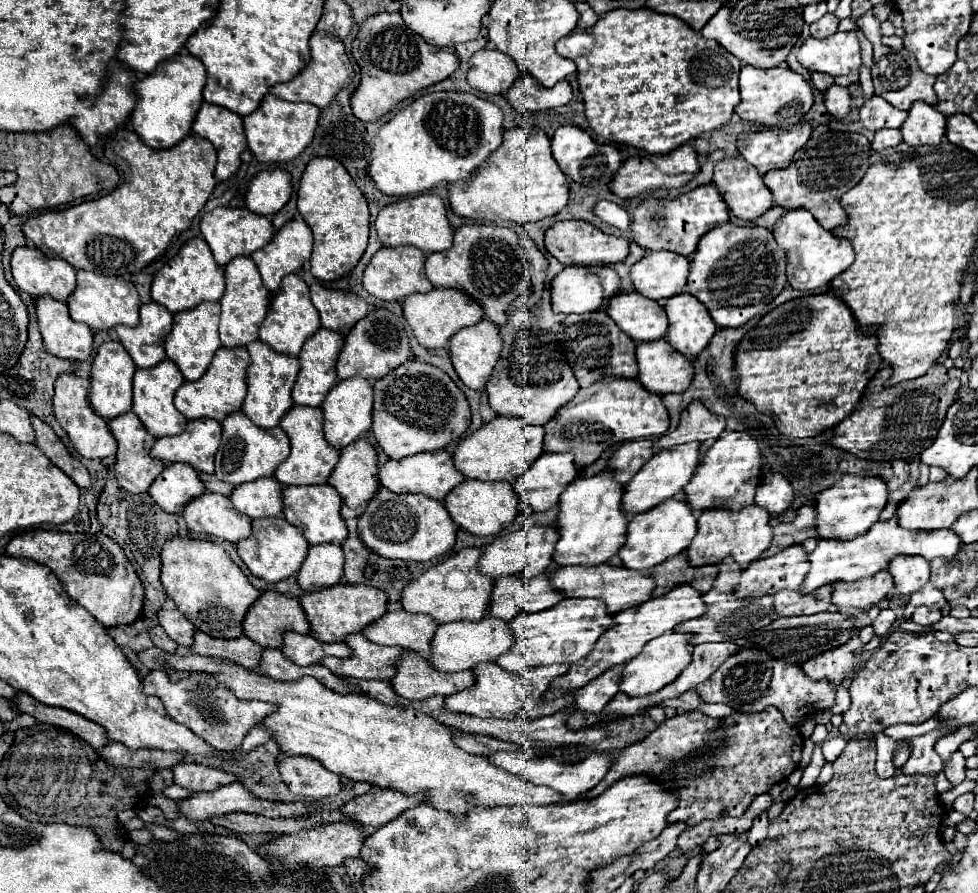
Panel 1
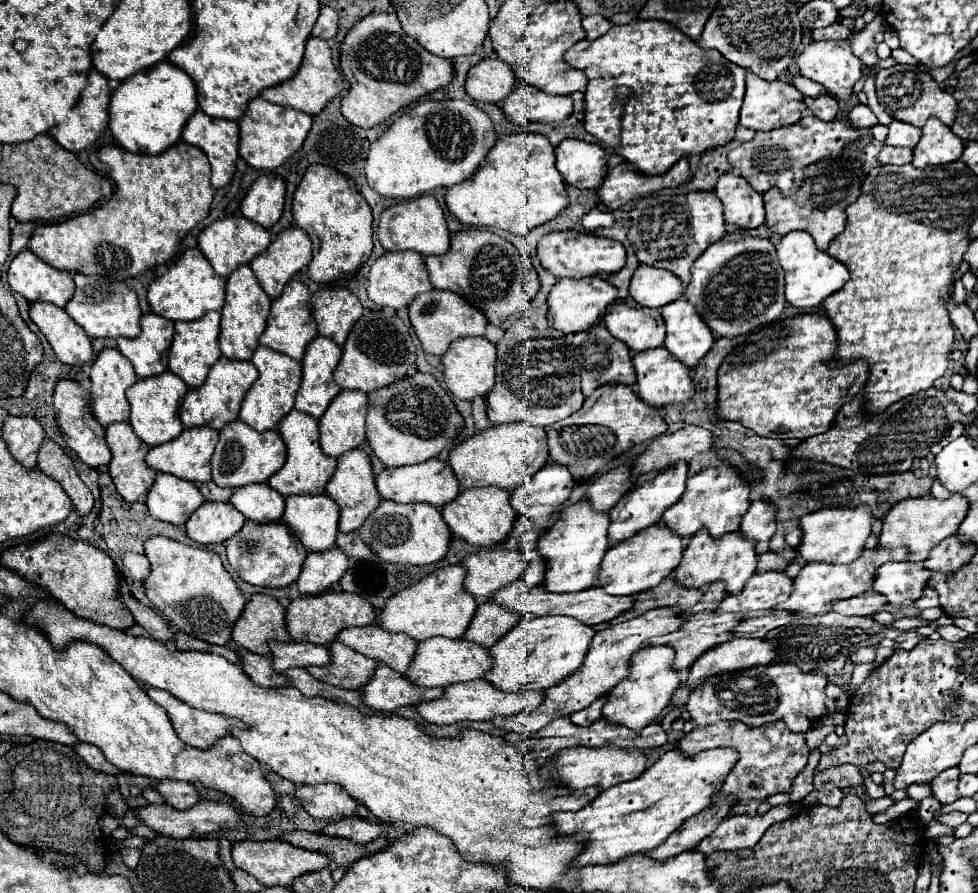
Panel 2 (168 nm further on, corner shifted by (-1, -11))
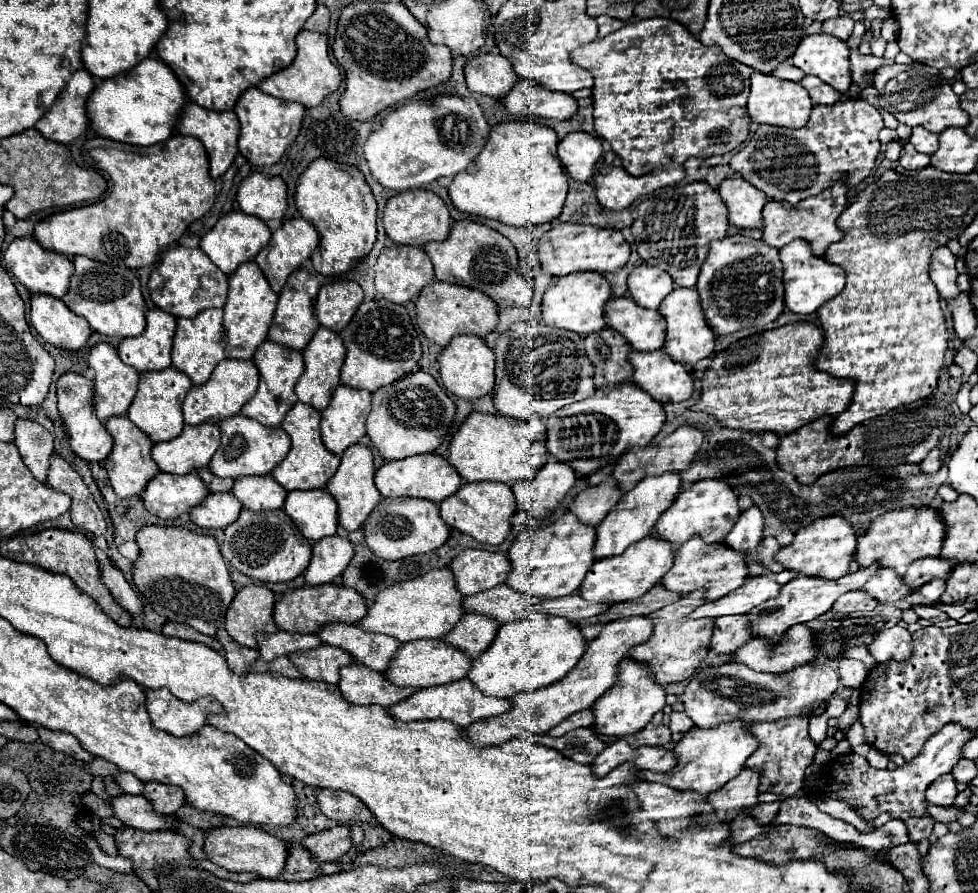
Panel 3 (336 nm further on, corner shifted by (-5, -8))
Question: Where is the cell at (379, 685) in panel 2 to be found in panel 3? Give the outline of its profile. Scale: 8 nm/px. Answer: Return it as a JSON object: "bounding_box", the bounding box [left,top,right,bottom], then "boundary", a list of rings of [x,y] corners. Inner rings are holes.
{"bounding_box":[339,663,417,707],"boundary":[[[351,663],[341,669],[341,681],[339,681],[339,691],[345,701],[353,705],[381,705],[381,707],[391,707],[399,703],[401,699],[407,699],[413,695],[417,689],[409,687],[397,687],[391,681],[385,679],[383,673],[365,669],[363,665]]]}

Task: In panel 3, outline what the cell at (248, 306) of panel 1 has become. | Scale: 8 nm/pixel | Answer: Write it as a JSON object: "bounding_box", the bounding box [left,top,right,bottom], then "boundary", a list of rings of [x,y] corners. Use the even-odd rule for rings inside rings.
{"bounding_box":[225,261,277,359],"boundary":[[[245,261],[237,267],[235,273],[229,275],[229,297],[225,303],[225,357],[231,359],[251,359],[257,347],[267,339],[269,325],[273,321],[277,293],[269,287],[265,275],[261,273],[255,261]]]}

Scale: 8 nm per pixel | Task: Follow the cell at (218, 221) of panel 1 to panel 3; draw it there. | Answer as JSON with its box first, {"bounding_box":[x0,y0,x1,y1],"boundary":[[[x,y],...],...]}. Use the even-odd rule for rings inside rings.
{"bounding_box":[201,211,271,275],"boundary":[[[231,211],[227,215],[223,215],[215,227],[211,231],[207,231],[203,237],[201,237],[201,251],[205,251],[205,255],[227,275],[231,275],[241,263],[245,261],[251,261],[257,257],[257,253],[269,243],[271,239],[271,231],[269,227],[253,217],[253,215],[247,215],[247,213],[241,213],[241,211]]]}

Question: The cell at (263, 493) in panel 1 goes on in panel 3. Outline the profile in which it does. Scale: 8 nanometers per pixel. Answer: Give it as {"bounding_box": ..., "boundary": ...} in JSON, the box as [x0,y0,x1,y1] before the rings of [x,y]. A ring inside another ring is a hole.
{"bounding_box":[233,475,287,511],"boundary":[[[261,475],[237,479],[233,495],[237,495],[241,505],[251,511],[273,511],[283,507],[287,491],[271,475]]]}

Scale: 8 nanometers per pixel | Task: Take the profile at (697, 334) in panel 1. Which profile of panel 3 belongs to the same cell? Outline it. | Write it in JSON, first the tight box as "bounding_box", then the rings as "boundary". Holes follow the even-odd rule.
{"bounding_box":[659,289,715,367],"boundary":[[[675,289],[673,293],[669,293],[663,299],[659,311],[667,321],[667,339],[665,339],[663,349],[667,351],[667,355],[673,361],[683,363],[687,367],[693,367],[697,361],[701,361],[713,353],[715,333],[709,329],[709,325],[705,321],[697,289]]]}

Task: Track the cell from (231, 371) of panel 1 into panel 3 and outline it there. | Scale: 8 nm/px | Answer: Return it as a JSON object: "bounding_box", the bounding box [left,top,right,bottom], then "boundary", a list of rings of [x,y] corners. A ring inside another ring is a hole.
{"bounding_box":[183,359,259,425],"boundary":[[[223,359],[211,379],[199,387],[191,387],[191,391],[187,393],[185,401],[183,401],[183,417],[187,425],[201,425],[207,421],[219,423],[227,417],[233,417],[241,411],[241,407],[253,397],[253,393],[257,391],[257,383],[259,383],[259,373],[253,361],[241,361],[241,359]]]}

